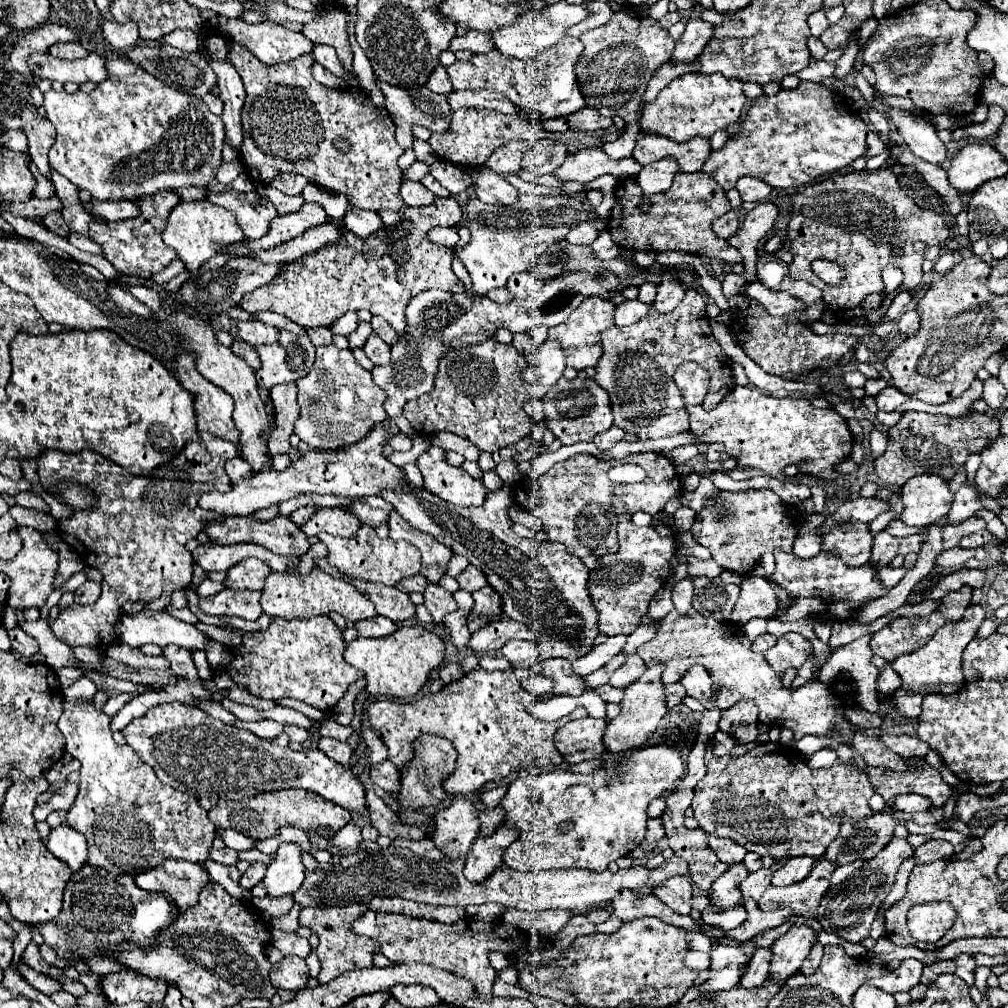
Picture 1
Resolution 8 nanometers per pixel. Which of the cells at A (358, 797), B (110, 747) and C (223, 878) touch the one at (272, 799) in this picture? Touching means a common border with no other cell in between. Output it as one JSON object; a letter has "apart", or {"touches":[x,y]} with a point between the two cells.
{"A":{"touches":[290,788]},"B":{"touches":[211,820]},"C":"apart"}

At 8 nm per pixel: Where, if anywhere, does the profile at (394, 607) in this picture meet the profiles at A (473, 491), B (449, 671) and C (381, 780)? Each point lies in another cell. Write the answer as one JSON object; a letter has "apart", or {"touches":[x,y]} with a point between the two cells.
{"A":"apart","B":"apart","C":"apart"}

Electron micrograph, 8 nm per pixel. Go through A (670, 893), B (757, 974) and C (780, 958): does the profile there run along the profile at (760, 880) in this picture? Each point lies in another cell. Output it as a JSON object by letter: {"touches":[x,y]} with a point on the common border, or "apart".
{"A":"apart","B":"apart","C":"apart"}

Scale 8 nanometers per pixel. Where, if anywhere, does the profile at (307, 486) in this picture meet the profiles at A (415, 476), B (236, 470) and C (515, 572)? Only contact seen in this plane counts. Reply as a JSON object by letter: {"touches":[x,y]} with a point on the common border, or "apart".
{"A":{"touches":[407,477]},"B":{"touches":[244,478]},"C":{"touches":[398,492]}}

